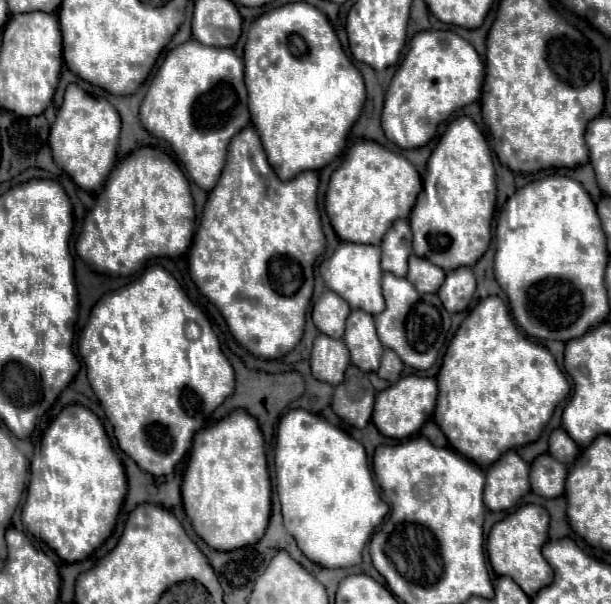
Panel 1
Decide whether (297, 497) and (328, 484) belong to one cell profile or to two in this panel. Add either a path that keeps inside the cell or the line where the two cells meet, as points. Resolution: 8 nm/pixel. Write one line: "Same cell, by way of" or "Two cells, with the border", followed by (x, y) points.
Same cell, by way of (312, 490)

